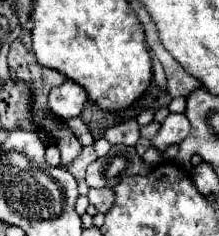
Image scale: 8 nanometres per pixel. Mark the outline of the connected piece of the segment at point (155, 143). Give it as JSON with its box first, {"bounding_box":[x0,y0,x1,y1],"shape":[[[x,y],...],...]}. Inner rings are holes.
{"bounding_box":[151,114,189,156],"shape":[[[169,114],[167,120],[161,124],[161,130],[151,140],[151,146],[165,156],[165,150],[173,144],[181,144],[183,138],[189,134],[189,120],[185,114]]]}

